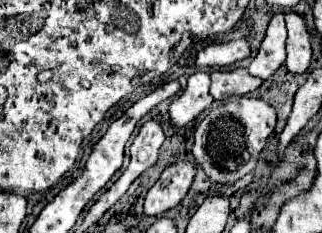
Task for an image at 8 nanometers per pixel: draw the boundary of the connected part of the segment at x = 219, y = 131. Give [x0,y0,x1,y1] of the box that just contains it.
[193,97,277,183]

